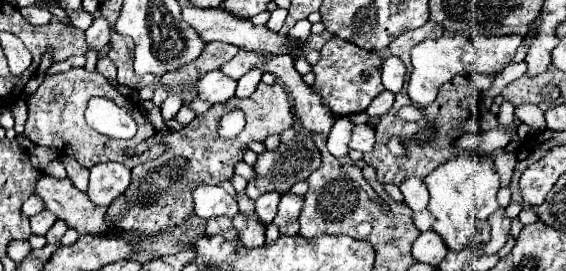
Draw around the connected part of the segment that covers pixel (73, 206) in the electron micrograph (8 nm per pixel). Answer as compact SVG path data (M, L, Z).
M40 174L34 194L44 200L46 210L56 214L56 218L64 220L70 228L76 228L80 234L110 234L110 226L104 220L106 208L96 208L88 200L88 194L80 192L70 178L60 180Z

